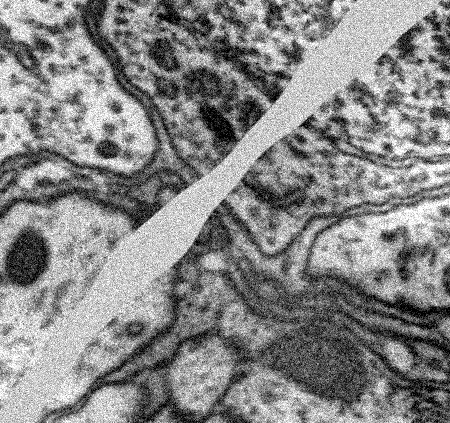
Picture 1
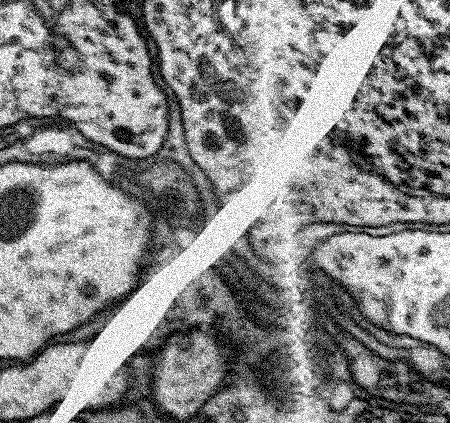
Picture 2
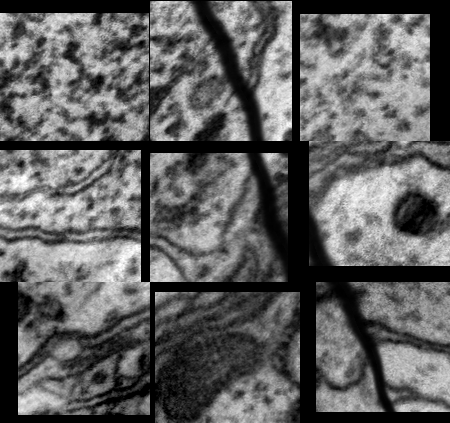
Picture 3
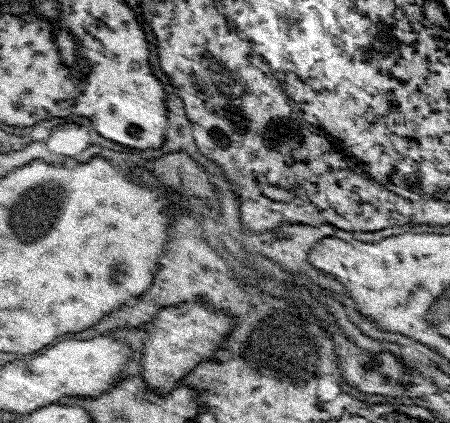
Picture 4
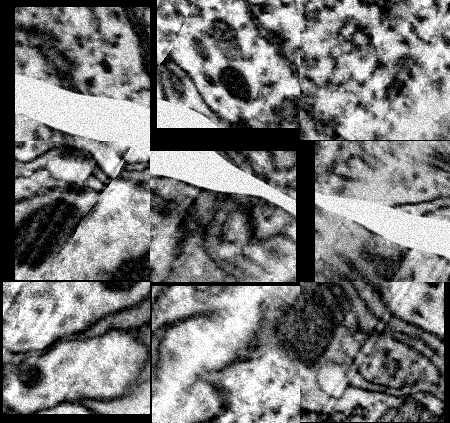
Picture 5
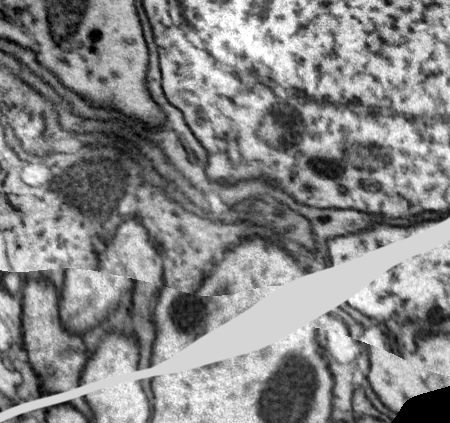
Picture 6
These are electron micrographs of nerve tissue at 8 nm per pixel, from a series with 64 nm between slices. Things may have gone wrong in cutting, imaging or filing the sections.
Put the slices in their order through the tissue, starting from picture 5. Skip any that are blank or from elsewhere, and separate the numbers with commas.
5, 6, 4, 2, 1, 3

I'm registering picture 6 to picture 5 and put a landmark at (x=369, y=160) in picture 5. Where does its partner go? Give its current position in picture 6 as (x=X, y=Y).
(x=228, y=70)

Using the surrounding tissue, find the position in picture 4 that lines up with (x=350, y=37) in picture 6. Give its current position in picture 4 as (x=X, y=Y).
(x=315, y=42)

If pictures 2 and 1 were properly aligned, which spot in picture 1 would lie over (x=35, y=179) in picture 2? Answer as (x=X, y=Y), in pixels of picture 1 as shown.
(x=40, y=215)

